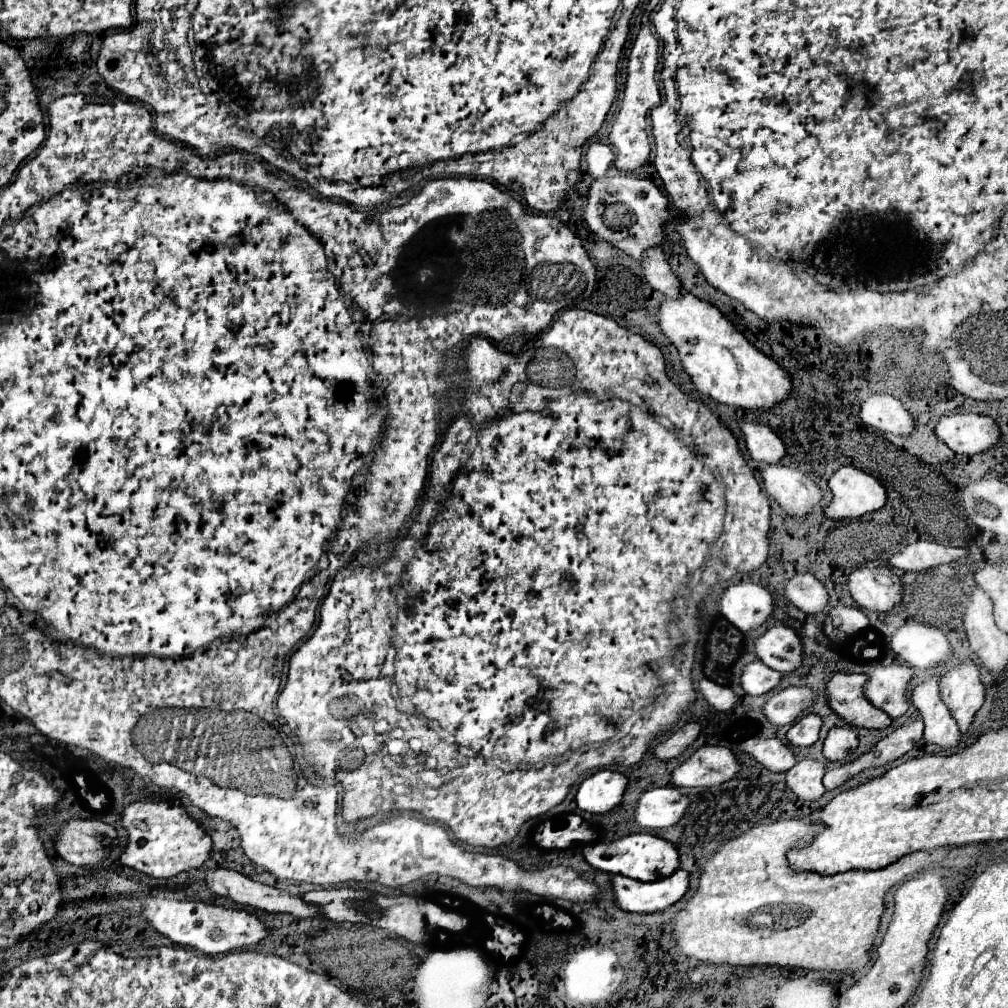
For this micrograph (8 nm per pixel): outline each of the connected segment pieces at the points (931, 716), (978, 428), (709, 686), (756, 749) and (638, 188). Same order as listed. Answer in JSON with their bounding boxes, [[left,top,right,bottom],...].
[[911,676,961,748],[935,414,999,454],[699,678,737,710],[737,736,797,772],[583,176,671,260]]

